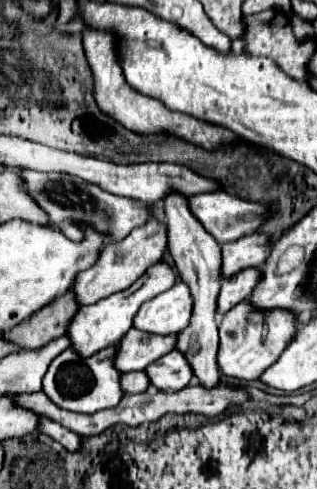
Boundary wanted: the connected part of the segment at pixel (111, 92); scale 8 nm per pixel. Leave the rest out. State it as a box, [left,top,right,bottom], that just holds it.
[83,28,241,150]

